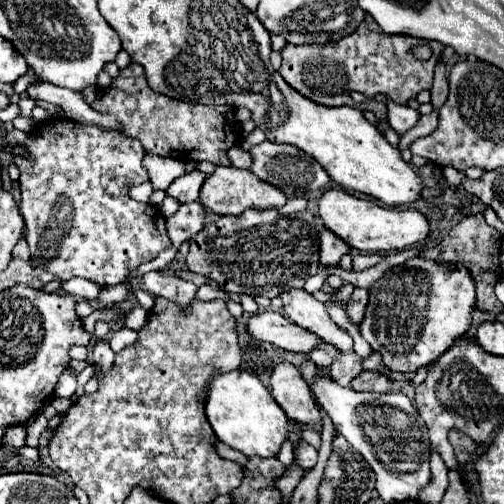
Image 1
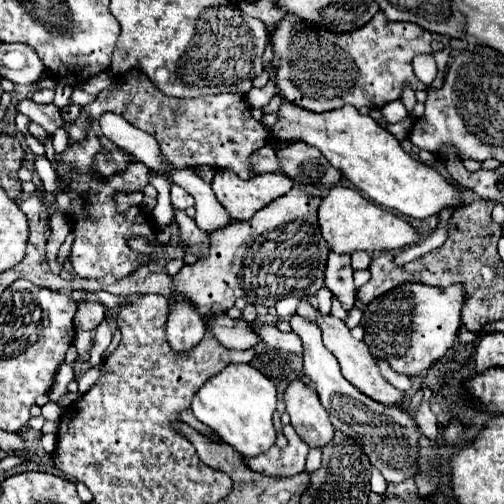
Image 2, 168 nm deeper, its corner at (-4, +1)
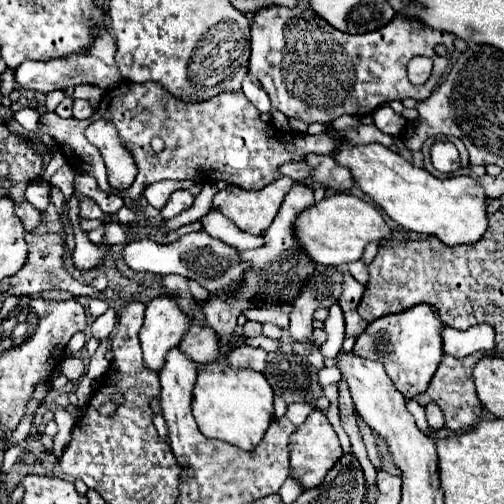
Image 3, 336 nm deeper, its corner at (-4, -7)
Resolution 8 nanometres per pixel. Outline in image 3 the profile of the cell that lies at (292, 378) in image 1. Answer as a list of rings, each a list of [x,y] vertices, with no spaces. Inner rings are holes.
[[[313,410],[313,412],[309,414],[309,418],[291,434],[289,454],[291,454],[291,458],[289,458],[291,478],[293,478],[293,480],[299,480],[299,484],[301,484],[305,490],[311,490],[311,488],[323,484],[327,472],[341,460],[343,450],[341,450],[339,438],[337,438],[333,426],[329,424],[327,416],[325,416],[321,410]]]

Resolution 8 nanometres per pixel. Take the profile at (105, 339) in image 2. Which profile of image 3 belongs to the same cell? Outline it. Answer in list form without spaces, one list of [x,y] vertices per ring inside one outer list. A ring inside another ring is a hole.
[[[109,308],[105,314],[101,314],[101,316],[91,324],[91,332],[93,332],[93,336],[95,336],[97,340],[103,340],[103,338],[107,338],[107,336],[113,332],[115,324],[117,324],[117,312],[115,312],[113,308]]]

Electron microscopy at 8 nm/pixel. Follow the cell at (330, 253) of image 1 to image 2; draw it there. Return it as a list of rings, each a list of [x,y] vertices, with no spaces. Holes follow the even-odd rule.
[[[329,252],[329,260],[325,268],[325,286],[341,300],[345,310],[353,308],[355,284],[353,284],[353,268],[349,254]]]

